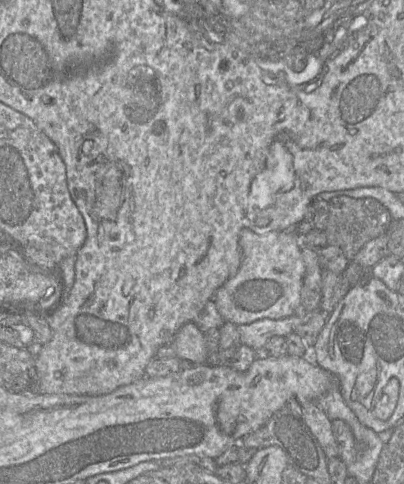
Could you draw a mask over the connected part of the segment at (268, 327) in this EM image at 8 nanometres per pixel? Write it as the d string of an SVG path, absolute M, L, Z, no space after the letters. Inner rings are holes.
M294 314L279 320L264 318L250 324L237 325L241 344L247 345L261 353L271 337L286 337L290 333L295 332L297 317L298 314Z

